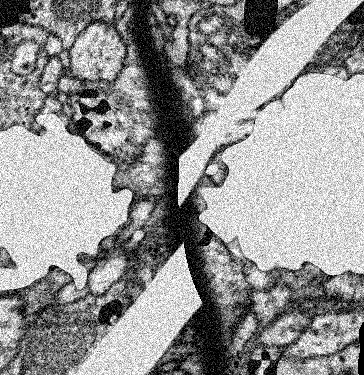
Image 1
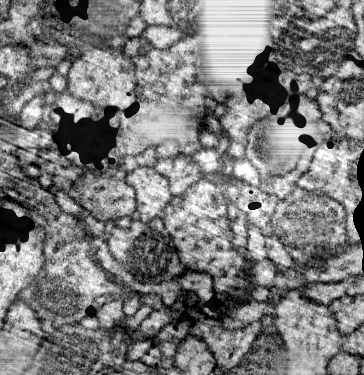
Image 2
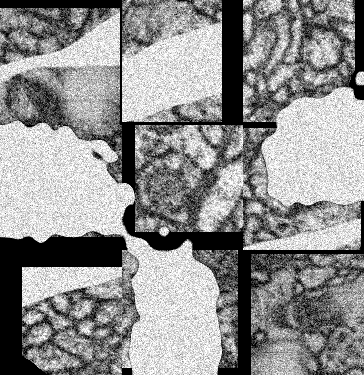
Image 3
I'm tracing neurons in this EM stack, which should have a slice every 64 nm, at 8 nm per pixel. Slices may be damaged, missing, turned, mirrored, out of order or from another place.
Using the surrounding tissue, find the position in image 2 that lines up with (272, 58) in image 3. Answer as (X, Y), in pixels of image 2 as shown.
(159, 317)

